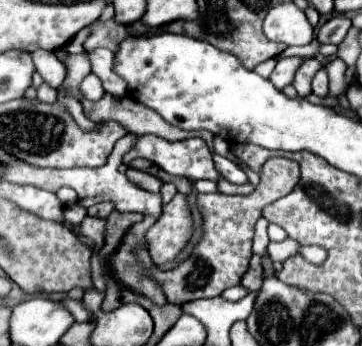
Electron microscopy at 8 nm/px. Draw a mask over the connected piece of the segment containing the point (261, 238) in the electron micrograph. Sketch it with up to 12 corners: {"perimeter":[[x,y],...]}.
{"perimeter":[[264,217],[256,223],[254,253],[264,255],[268,247],[268,221]]}

